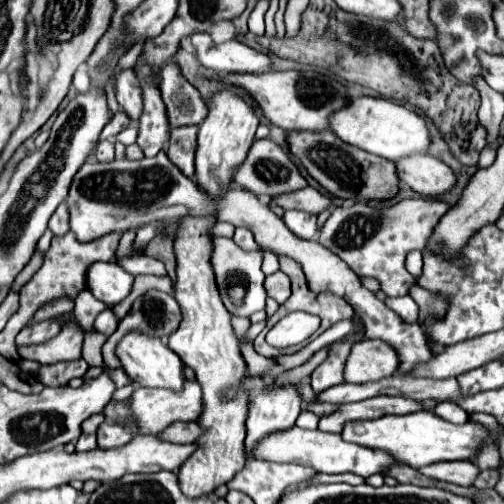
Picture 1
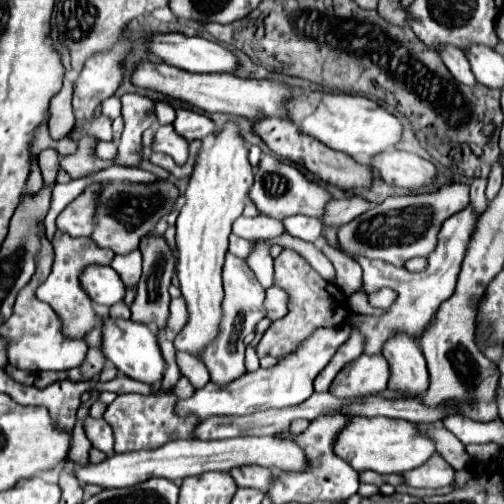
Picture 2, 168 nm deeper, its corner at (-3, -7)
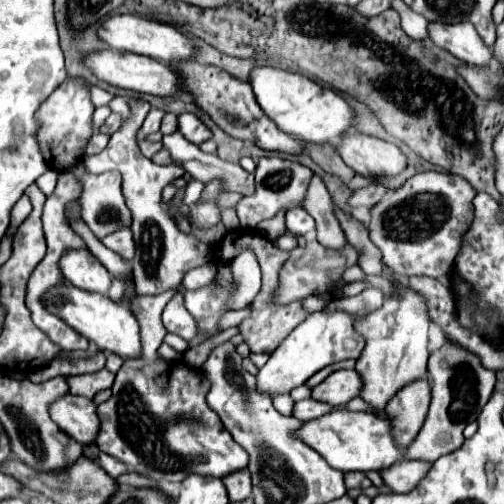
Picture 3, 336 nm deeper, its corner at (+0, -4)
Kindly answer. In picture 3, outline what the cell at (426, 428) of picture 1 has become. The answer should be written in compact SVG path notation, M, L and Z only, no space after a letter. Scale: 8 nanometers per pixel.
M336 409L332 413L326 413L324 417L304 421L300 429L292 431L292 437L312 447L328 461L328 465L344 473L370 469L382 471L384 467L390 467L404 457L404 451L398 449L396 443L392 441L388 421L372 413L352 413L348 409Z

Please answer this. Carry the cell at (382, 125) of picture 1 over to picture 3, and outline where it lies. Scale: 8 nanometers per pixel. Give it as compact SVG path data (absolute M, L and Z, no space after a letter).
M254 67L250 71L250 85L260 109L278 125L280 131L300 135L312 143L340 143L340 137L352 129L354 111L332 89L324 89L312 79L274 67Z

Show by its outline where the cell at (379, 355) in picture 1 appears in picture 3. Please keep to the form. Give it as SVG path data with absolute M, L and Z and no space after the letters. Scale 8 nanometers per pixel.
M334 371L332 375L328 375L320 385L316 385L312 389L312 399L316 401L324 401L328 405L336 405L336 407L344 407L350 399L358 397L360 391L360 375L356 371Z

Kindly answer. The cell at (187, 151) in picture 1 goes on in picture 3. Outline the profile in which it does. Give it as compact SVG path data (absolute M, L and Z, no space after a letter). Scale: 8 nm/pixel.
M138 133L138 137L136 137L136 141L138 141L138 147L140 147L140 151L146 155L146 157L152 157L156 151L158 151L158 143L150 143L142 133Z

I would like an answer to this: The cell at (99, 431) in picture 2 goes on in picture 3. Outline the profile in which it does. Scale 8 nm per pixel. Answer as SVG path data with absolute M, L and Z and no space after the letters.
M66 393L64 397L52 401L48 411L52 421L82 445L90 445L96 441L100 421L92 399Z

